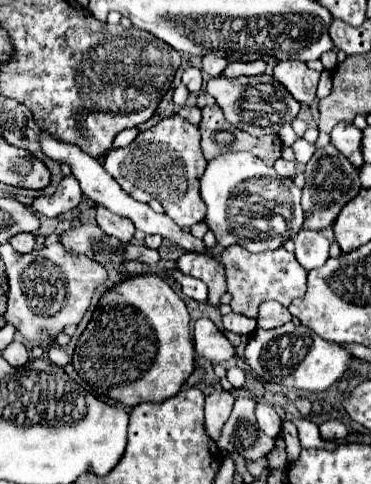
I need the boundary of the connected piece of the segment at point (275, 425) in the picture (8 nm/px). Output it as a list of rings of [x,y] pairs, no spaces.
[[[258,403],[258,407],[256,407],[256,417],[258,417],[260,429],[262,429],[268,437],[276,439],[276,437],[280,435],[282,417],[278,415],[278,411],[276,411],[272,405],[268,405],[268,403]]]

